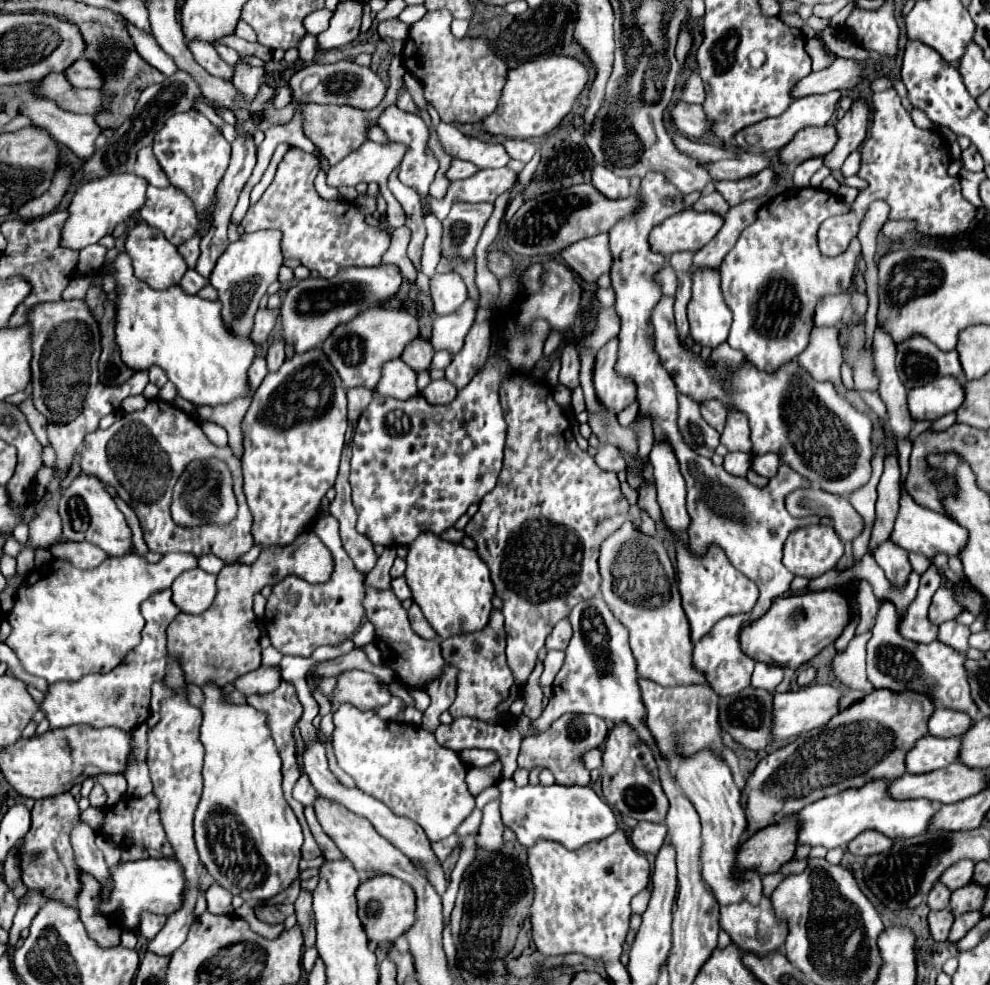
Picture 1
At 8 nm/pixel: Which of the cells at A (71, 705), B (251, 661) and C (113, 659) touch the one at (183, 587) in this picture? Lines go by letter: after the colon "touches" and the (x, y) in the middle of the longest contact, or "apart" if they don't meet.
A: touches (172, 600)
B: touches (209, 606)
C: touches (181, 574)

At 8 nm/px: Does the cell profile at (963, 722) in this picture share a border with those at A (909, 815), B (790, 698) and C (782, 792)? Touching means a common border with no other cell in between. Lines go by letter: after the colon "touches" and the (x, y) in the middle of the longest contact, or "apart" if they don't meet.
A: apart
B: apart
C: touches (928, 719)

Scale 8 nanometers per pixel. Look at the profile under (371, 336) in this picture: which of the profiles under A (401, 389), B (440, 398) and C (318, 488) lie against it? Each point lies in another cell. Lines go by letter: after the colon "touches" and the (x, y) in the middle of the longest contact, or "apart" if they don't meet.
A: touches (381, 371)
B: apart
C: touches (333, 366)

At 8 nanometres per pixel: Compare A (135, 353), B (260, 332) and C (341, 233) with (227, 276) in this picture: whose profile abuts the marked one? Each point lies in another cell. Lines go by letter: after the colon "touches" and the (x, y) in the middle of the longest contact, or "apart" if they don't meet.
A: touches (226, 325)
B: touches (253, 322)
C: touches (271, 229)

